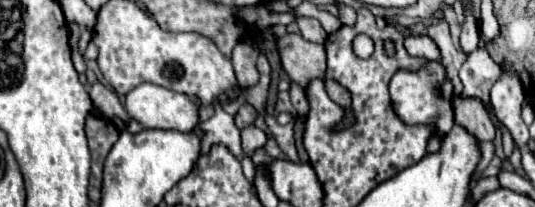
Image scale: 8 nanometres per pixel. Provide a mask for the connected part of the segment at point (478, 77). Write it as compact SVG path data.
M476 48L468 54L468 60L460 68L460 80L464 84L464 96L478 96L488 102L490 88L502 76L500 64L496 64L486 48Z

